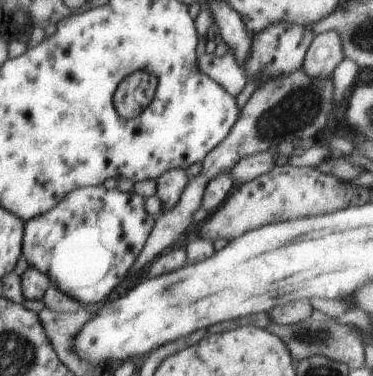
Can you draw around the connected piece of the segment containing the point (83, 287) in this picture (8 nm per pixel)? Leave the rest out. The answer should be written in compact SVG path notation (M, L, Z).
M103 185L72 190L51 210L24 221L22 254L30 267L49 277L50 284L78 300L83 306L103 302L123 280L128 280L132 266L143 250L155 220L145 210L145 199L135 192L106 190Z

